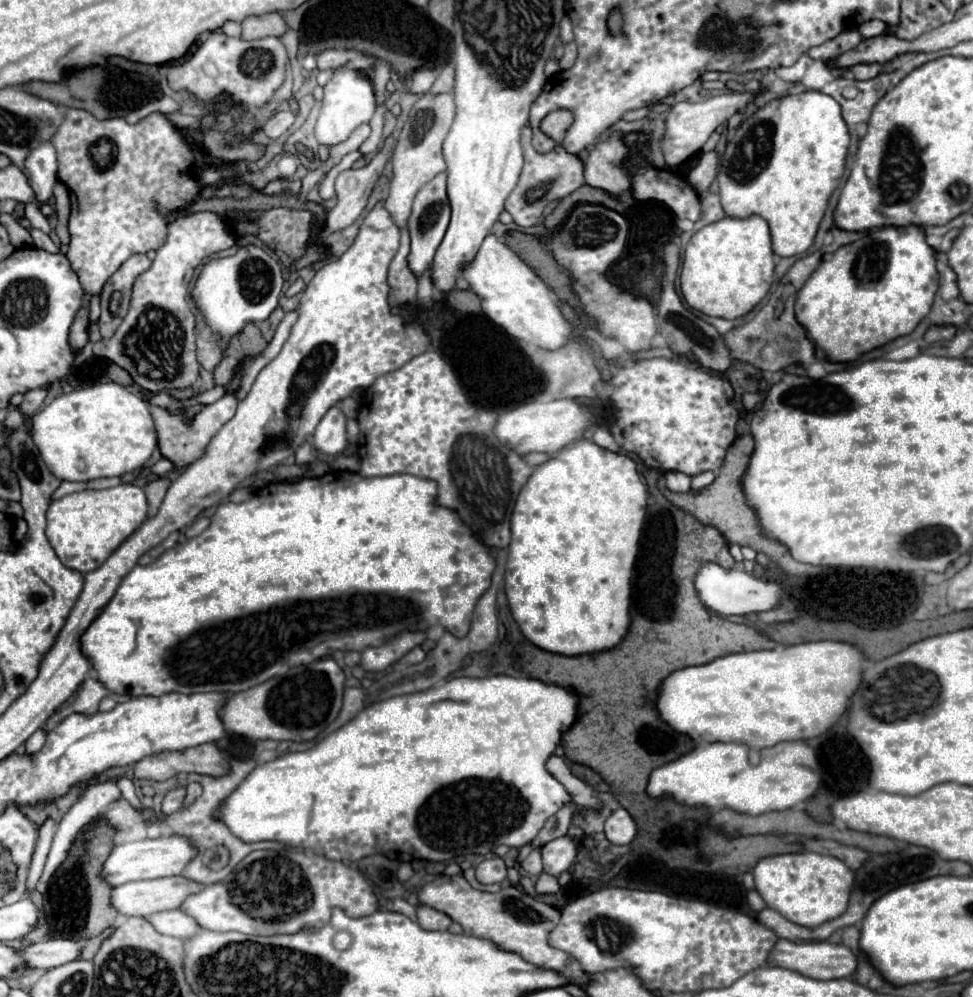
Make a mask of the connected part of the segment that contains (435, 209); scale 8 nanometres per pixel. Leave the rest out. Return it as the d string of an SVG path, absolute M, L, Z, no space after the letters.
M445 172L437 174L431 182L427 182L415 196L415 202L413 202L413 212L407 220L407 228L409 228L409 236L411 236L411 250L409 250L409 256L407 256L407 264L409 264L409 270L421 278L429 264L433 262L433 254L437 250L437 246L441 244L443 240L443 234L447 230L447 224L449 224L449 200L447 200L447 194L445 194Z

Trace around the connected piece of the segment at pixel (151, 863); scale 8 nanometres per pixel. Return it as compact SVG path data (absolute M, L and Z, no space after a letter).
M179 834L159 836L155 840L139 840L139 842L117 844L105 862L103 876L111 886L119 886L119 884L133 882L133 880L151 880L151 878L175 876L175 874L181 874L183 868L195 856L197 856L197 846L193 844L193 840L187 836L179 836Z

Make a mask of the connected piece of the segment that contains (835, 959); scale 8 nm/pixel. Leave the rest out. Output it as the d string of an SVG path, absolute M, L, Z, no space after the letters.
M779 940L775 944L775 952L769 956L771 966L791 968L803 976L819 978L819 980L833 980L833 978L851 978L857 970L857 956L843 944L831 944L831 942L789 942Z

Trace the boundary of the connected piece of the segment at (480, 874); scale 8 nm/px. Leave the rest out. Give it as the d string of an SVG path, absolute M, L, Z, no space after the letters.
M495 856L495 858L483 860L481 864L477 864L475 874L481 884L495 884L495 882L503 882L507 878L507 868L505 868L503 860Z

